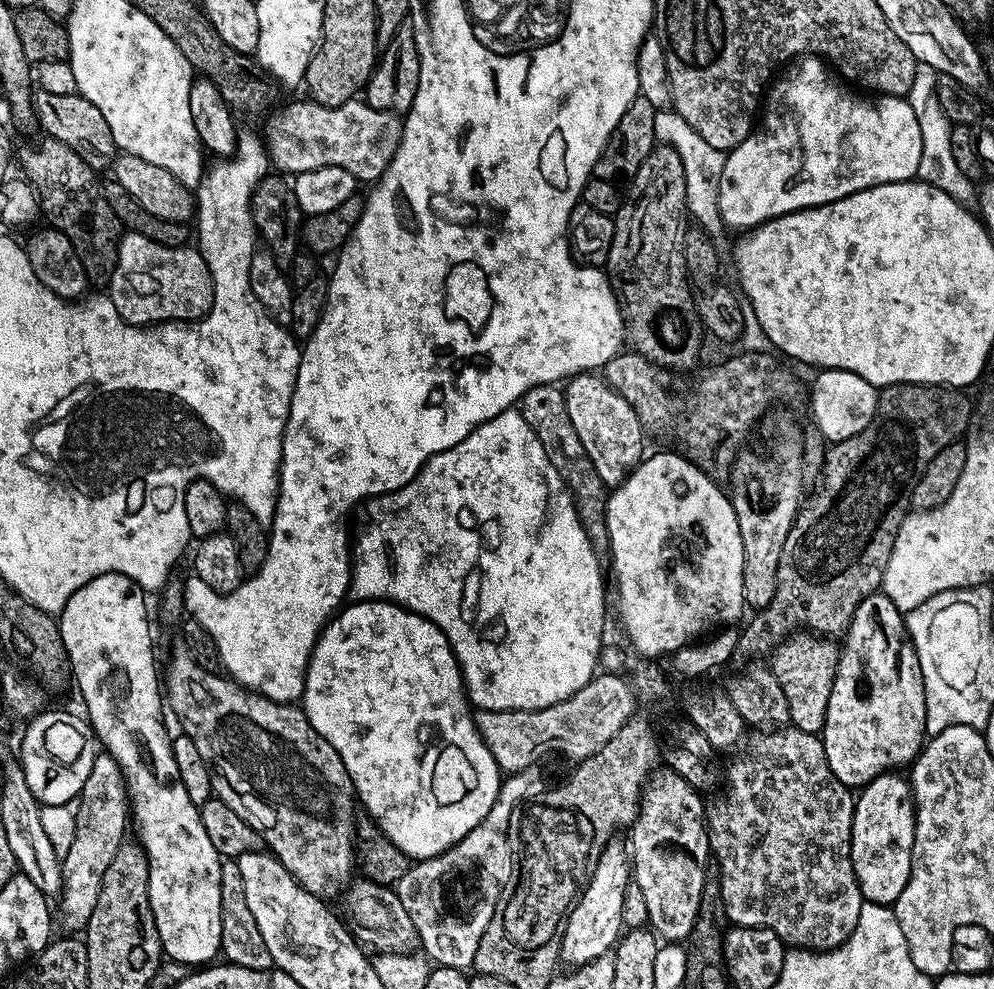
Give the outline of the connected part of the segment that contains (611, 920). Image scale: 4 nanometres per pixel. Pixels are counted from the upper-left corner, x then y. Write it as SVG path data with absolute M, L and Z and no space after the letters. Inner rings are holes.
M601 866L592 875L592 881L580 896L580 901L572 907L572 912L568 915L568 925L563 935L560 936L560 960L568 963L568 966L579 966L588 964L598 956L602 956L613 951L614 945L621 939L622 927L620 923L624 920L624 891L630 888L630 872L627 867L607 868Z

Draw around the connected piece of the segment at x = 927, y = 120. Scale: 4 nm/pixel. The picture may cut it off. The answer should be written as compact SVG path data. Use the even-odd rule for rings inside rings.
M917 63L914 74L914 86L906 97L908 104L914 110L914 118L918 118L918 127L922 129L922 158L918 162L916 176L926 184L938 186L950 198L959 204L971 205L977 199L977 185L966 175L958 170L958 162L954 162L954 154L950 151L950 134L954 125L948 121L942 106L936 97L936 82L938 74L928 64Z

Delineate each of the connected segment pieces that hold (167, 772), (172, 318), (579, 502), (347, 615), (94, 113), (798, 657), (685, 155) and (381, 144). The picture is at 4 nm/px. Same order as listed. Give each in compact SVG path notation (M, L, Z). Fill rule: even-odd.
M107 572L82 586L77 592L68 599L66 606L58 613L58 623L62 642L66 642L66 654L68 662L72 666L74 684L80 687L80 696L84 699L83 711L86 719L92 726L92 731L96 734L96 739L102 745L103 751L116 759L120 767L120 773L124 775L124 786L128 793L128 804L130 805L131 815L134 817L134 824L140 827L139 839L142 841L143 851L148 858L148 889L150 890L150 906L154 910L154 922L158 926L160 935L160 947L163 955L172 960L177 960L180 964L196 964L192 966L204 966L209 962L215 961L220 952L220 935L222 934L222 890L220 889L220 861L221 857L214 850L214 842L206 835L206 826L202 826L200 809L197 804L190 802L190 794L186 794L186 786L178 774L178 762L174 762L172 753L173 737L168 736L164 729L164 712L162 707L162 680L156 677L156 660L152 657L152 632L148 629L148 608L144 605L145 593L128 576L123 576L120 572ZM140 748L145 748L148 753L140 756Z
M128 232L120 241L120 257L112 275L110 298L127 324L151 326L202 320L212 311L216 295L210 270L195 247L171 248L150 242L150 238L137 232Z
M539 384L521 396L518 410L522 418L526 418L529 426L536 431L536 437L542 442L554 470L558 470L563 487L576 503L576 513L592 540L592 547L597 550L607 549L608 539L608 497L610 490L594 470L594 462L586 454L586 446L578 438L578 430L574 430L574 422L570 422L570 410L566 410L565 389L556 384Z
M361 600L352 602L352 605L346 608L339 613L340 617L337 615L329 619L312 648L312 654L308 657L308 673L304 676L302 707L310 726L314 726L314 730L322 734L322 738L326 738L326 742L330 742L334 750L338 750L363 811L365 808L368 811L365 813L376 821L384 836L390 838L390 842L394 842L394 846L398 846L398 850L405 852L413 861L430 860L434 856L441 856L462 838L466 838L466 834L470 834L470 830L474 830L474 826L478 826L478 822L482 822L482 818L490 814L490 806L494 806L498 798L502 773L476 730L473 713L468 713L470 701L464 691L460 664L440 627L416 612L410 612L398 604L389 604L387 600Z
M37 91L34 96L34 107L39 127L44 127L51 139L62 142L62 146L70 146L78 158L82 158L94 170L111 169L118 155L114 138L110 134L110 126L106 126L106 118L102 118L102 110L94 106L82 95L46 94Z
M820 634L796 635L789 635L776 645L770 656L770 667L774 678L778 678L778 686L782 686L782 694L786 694L791 727L820 734L824 731L826 710L842 652L838 644L832 641L835 639L825 638Z
M674 110L657 111L654 118L654 134L660 144L669 144L682 158L682 170L686 174L686 203L688 204L687 215L692 216L697 225L709 234L717 234L725 231L726 225L720 219L720 179L724 173L725 153L720 152L686 118L679 116Z
M304 98L301 104L288 104L278 109L269 118L262 136L271 163L275 167L277 164L281 173L342 166L350 170L357 181L375 182L394 158L403 132L404 126L397 113L379 112L363 99L347 100L342 106L327 108L311 98Z

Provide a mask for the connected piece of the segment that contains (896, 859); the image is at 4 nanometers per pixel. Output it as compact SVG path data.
M885 774L874 778L859 789L854 800L856 809L852 815L852 865L861 897L869 904L895 905L896 899L906 890L906 882L912 869L912 847L916 817L912 790L907 779L900 774Z

